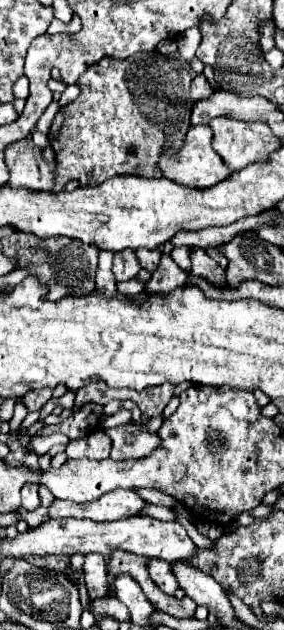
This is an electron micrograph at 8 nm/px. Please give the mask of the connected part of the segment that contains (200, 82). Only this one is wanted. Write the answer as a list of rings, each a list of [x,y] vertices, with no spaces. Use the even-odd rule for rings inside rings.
[[[198,74],[198,76],[192,80],[192,98],[194,98],[194,100],[204,100],[204,98],[208,98],[212,92],[214,92],[214,88],[210,86],[210,82],[206,80],[204,74]],[[194,94],[202,94],[202,96],[194,96]]]

